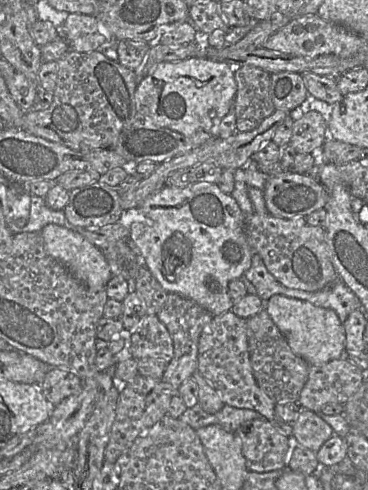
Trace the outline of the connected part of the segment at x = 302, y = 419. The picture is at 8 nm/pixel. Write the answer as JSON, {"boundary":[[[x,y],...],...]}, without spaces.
{"boundary":[[[307,409],[300,410],[291,427],[293,444],[308,448],[314,453],[334,434],[327,422],[317,413]]]}

